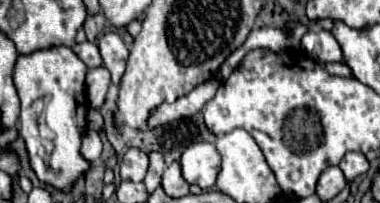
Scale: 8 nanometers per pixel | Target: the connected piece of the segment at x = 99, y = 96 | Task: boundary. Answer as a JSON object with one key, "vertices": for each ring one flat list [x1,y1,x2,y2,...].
{"vertices":[[96,67,90,69,86,75,86,93,88,93,88,103,94,109,100,109,100,105,104,103,106,91,110,85,110,73,106,67]]}

